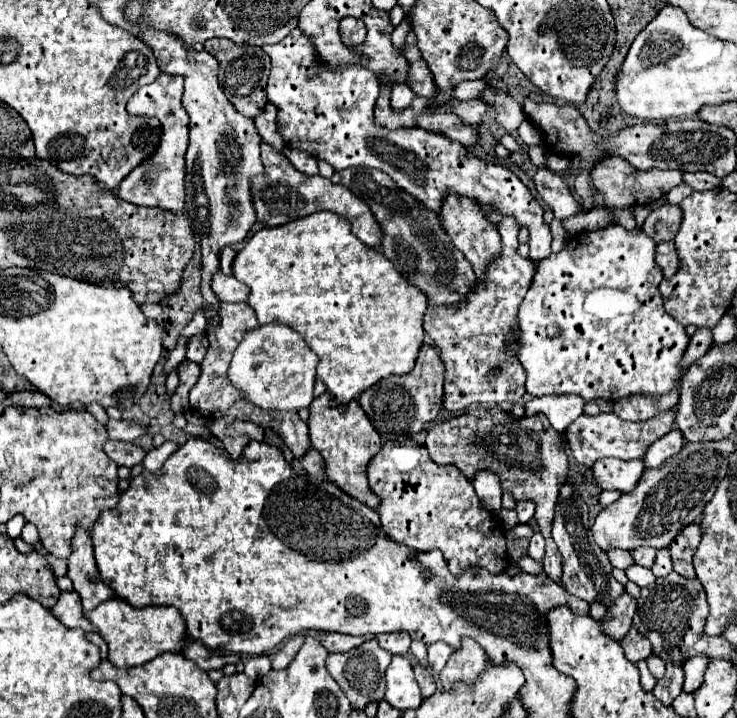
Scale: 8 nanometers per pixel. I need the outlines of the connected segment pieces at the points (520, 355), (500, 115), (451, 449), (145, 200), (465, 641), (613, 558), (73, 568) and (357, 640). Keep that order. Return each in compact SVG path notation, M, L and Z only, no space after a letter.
M613 223L605 229L573 235L563 251L551 253L537 265L531 289L517 311L517 329L507 341L509 355L515 355L525 369L529 395L577 393L585 401L619 401L633 393L661 395L675 387L679 361L689 337L685 327L663 309L663 299L657 289L663 273L655 263L655 247L657 243L639 227L627 231Z
M487 87L485 95L481 99L485 99L489 105L495 107L495 111L497 111L497 123L505 131L509 131L509 133L515 131L521 125L521 121L525 119L525 113L517 105L517 101L511 95L503 93L503 91L497 91L493 87Z
M487 407L487 421L477 425L477 431L473 413L463 413L429 427L425 447L437 465L457 465L457 469L469 479L477 471L491 471L499 475L501 489L509 491L515 501L533 501L537 505L535 521L547 543L543 567L553 581L561 581L563 565L559 549L555 549L551 537L551 523L559 489L567 481L567 451L561 443L561 435L551 427L543 413L517 419L501 407Z
M161 73L155 83L141 87L127 103L127 111L131 115L157 117L161 121L161 141L155 155L143 165L135 167L119 185L119 197L143 207L161 207L167 211L181 211L185 203L185 151L189 145L189 115L181 105L183 95L183 75L167 75Z
M463 637L461 647L453 651L443 673L439 675L443 689L453 689L457 681L475 681L483 667L487 667L487 653L481 649L479 643L469 637Z
M611 549L611 553L607 553L607 555L609 555L611 565L613 565L613 567L617 567L617 569L627 569L627 567L635 565L635 561L633 561L633 557L631 557L631 553L629 553L629 551Z
M83 529L75 533L73 541L73 553L67 559L69 561L69 579L75 585L75 591L81 595L83 611L91 611L97 605L101 605L107 599L115 599L115 591L105 585L97 573L97 565L93 559L93 545L87 533Z
M327 633L327 637L321 643L329 653L343 653L343 651L349 651L349 649L361 645L363 641L365 639L361 639L361 637L351 637L351 635L341 635L341 633Z

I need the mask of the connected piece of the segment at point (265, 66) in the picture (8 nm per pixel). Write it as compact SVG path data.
M211 39L203 43L203 49L211 53L219 61L219 85L227 99L235 105L235 109L247 117L257 117L263 113L267 105L267 77L271 69L271 61L261 47L251 45L235 45L227 39Z

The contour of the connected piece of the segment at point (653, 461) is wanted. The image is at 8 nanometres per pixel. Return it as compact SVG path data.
M673 429L671 433L667 433L667 437L661 437L657 441L653 441L643 457L643 463L647 469L655 469L661 463L665 463L669 457L677 455L679 449L683 445L683 435L679 433L679 429Z

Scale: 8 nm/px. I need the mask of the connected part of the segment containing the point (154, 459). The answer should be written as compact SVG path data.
M165 441L161 447L157 447L157 449L151 449L147 455L145 455L145 459L143 459L143 465L145 465L145 469L147 471L159 471L161 469L161 465L165 463L165 459L171 455L171 453L175 453L177 451L177 445L173 443L173 441Z

